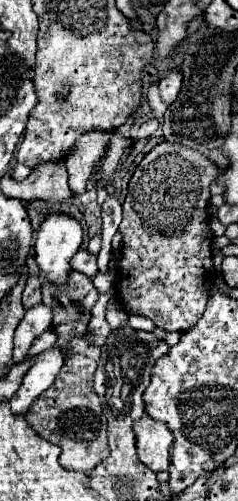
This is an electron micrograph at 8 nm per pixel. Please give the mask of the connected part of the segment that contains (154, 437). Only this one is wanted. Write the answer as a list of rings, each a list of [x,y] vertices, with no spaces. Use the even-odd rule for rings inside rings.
[[[145,415],[139,423],[135,423],[137,435],[137,455],[141,463],[145,463],[155,473],[169,471],[169,447],[173,443],[173,435],[167,425]]]

